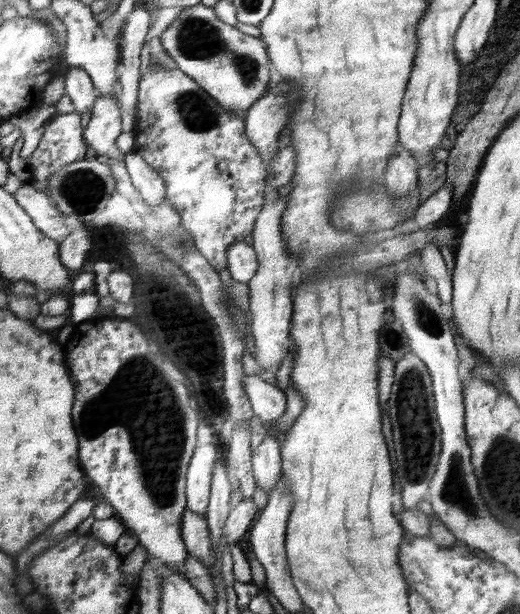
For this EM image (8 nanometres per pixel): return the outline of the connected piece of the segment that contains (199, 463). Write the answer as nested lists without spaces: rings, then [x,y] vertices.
[[[215,443],[203,444],[197,447],[189,463],[188,471],[188,508],[196,514],[207,511],[213,470],[219,457],[219,445]]]

